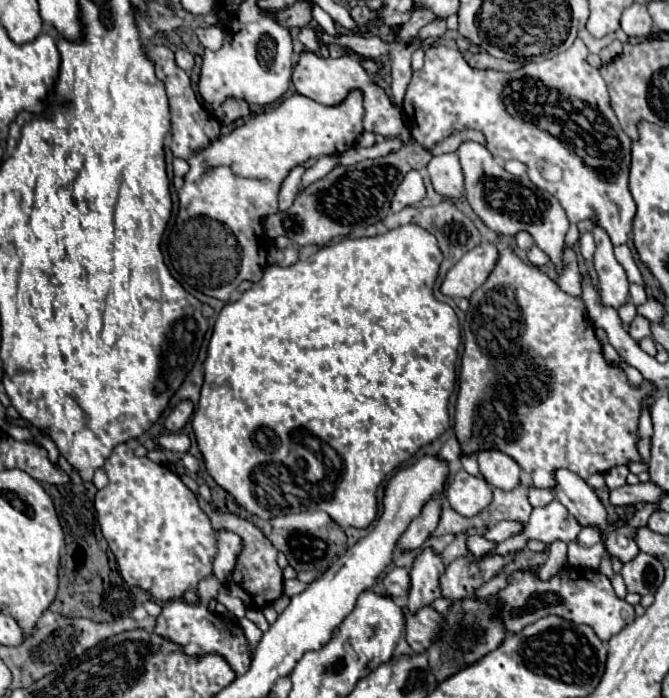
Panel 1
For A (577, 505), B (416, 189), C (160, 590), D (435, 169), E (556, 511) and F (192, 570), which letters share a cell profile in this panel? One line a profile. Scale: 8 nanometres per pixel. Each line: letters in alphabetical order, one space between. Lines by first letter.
A
B
C F
D
E

